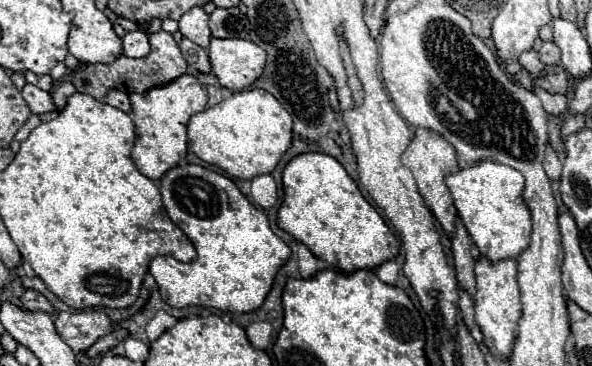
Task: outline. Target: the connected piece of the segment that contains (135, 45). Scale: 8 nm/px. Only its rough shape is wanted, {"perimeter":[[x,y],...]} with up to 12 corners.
{"perimeter":[[140,30],[122,38],[122,54],[142,58],[150,52],[148,36]]}

